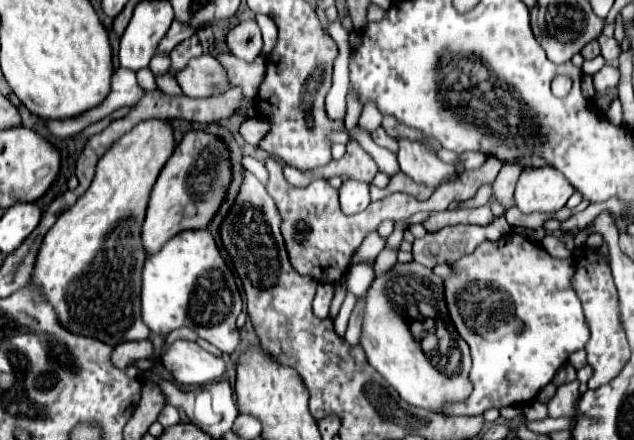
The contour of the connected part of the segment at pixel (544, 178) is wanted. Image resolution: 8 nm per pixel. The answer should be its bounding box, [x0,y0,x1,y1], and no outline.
[515,166,575,212]

